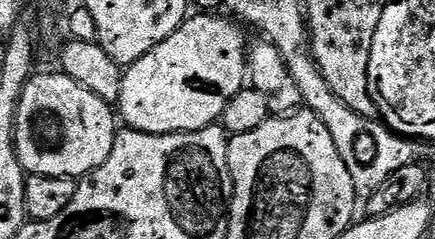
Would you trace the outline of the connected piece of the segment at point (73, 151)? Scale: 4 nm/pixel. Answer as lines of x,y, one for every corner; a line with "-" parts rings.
63,73
33,74
24,86
22,97
16,103
16,156
28,175
79,180
92,174
100,168
102,161
106,161
106,157
110,157
117,130
118,115
113,104
102,101
102,97
94,97
90,89
82,89
78,81

